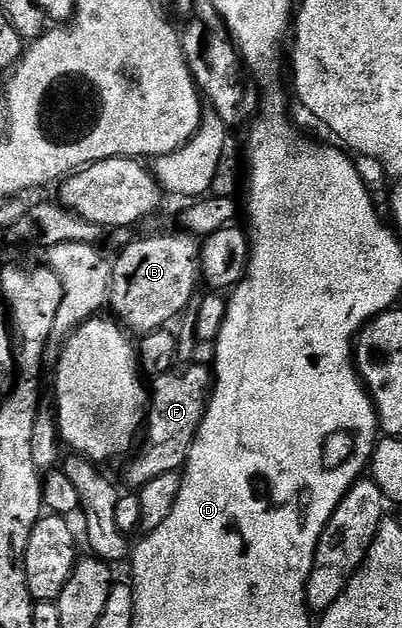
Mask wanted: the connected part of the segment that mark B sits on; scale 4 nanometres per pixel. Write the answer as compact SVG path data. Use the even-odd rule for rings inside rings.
M185 231L177 232L142 237L113 258L108 305L131 334L145 335L167 328L169 321L181 318L195 300L194 288L200 285L200 241Z

